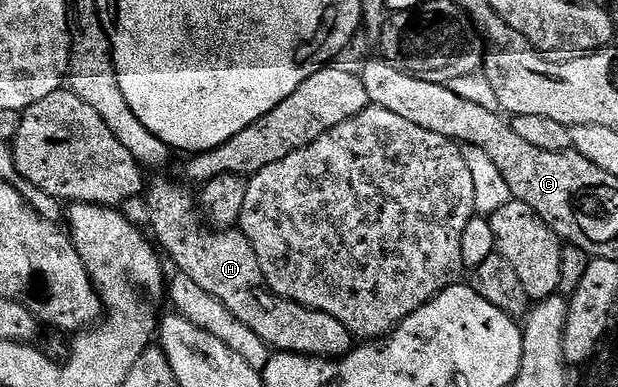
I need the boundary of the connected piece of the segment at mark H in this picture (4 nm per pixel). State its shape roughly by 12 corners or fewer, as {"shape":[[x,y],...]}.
{"shape":[[176,183],[147,188],[175,270],[277,352],[340,358],[336,317],[271,294],[243,231]]}

